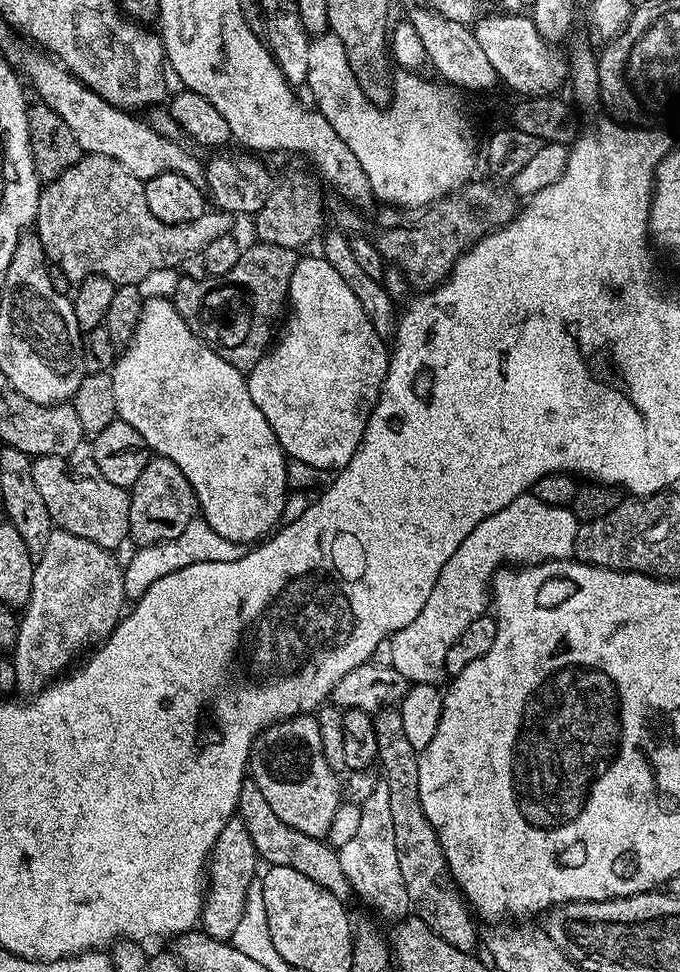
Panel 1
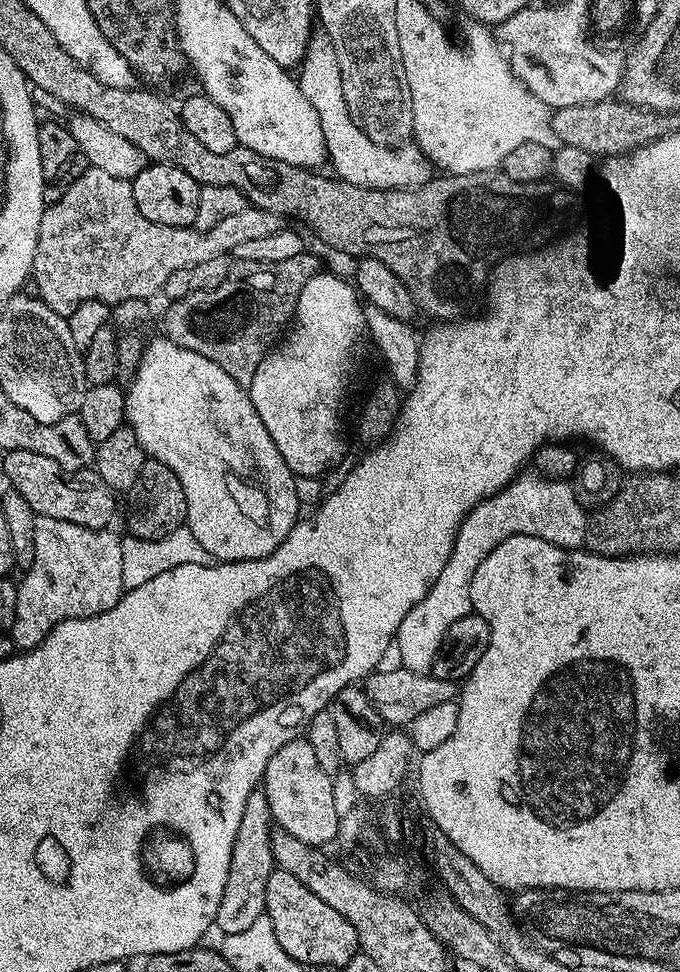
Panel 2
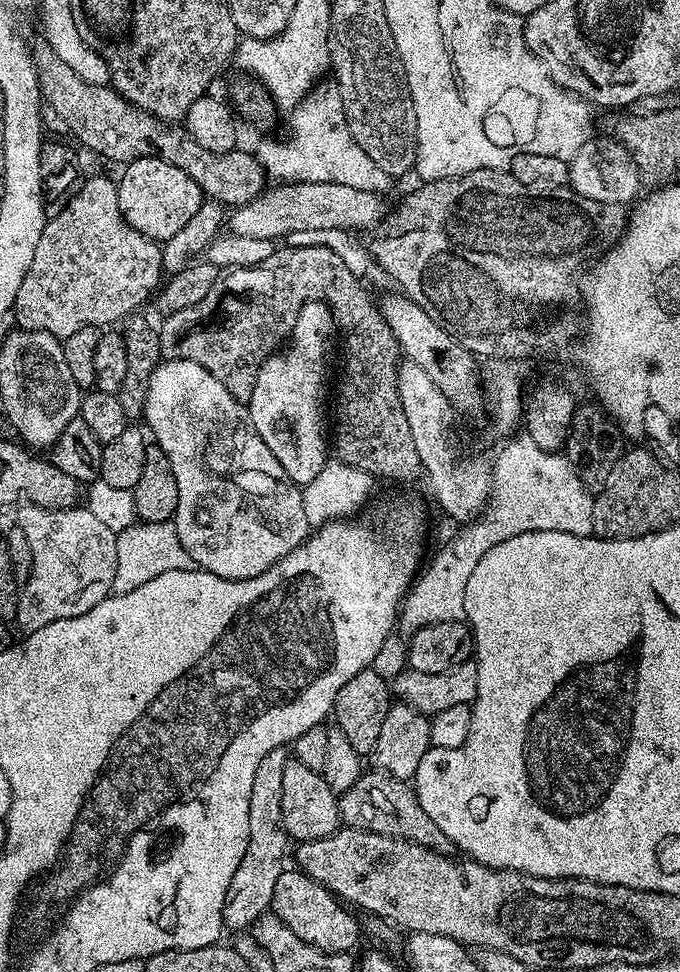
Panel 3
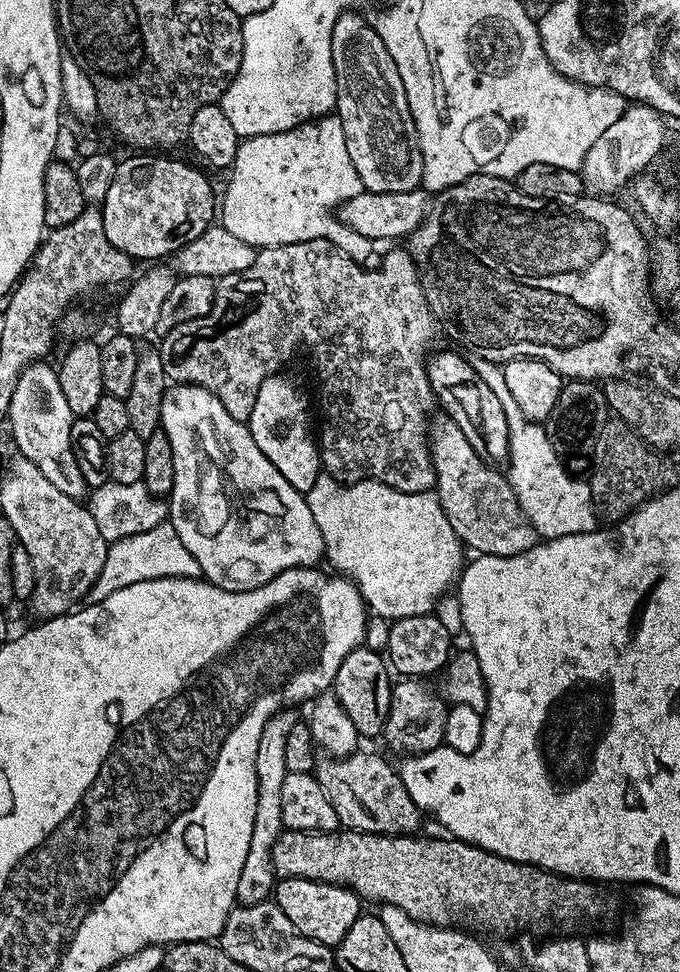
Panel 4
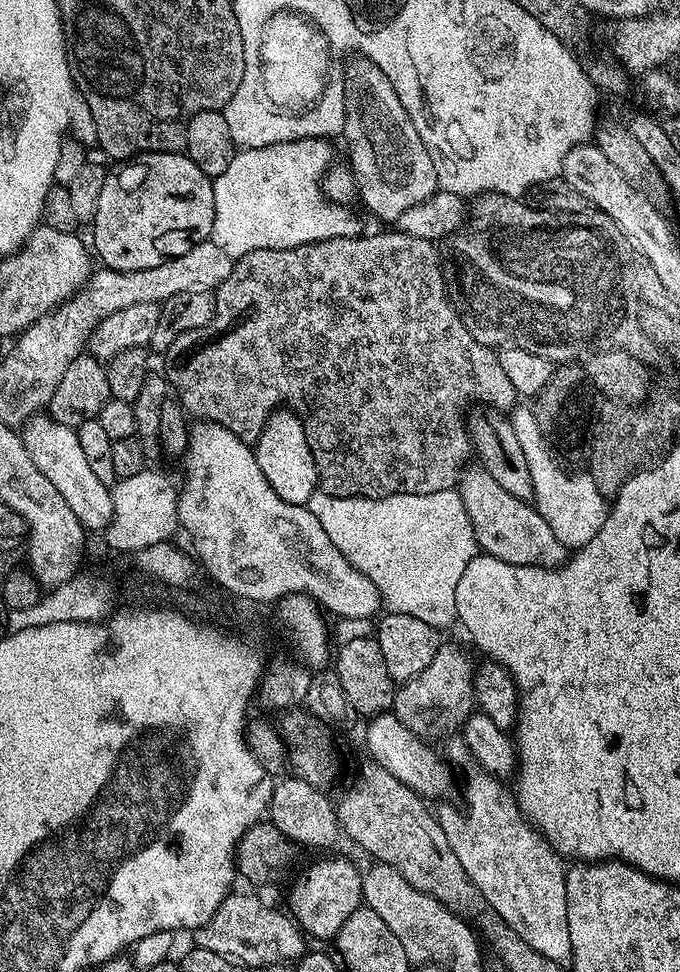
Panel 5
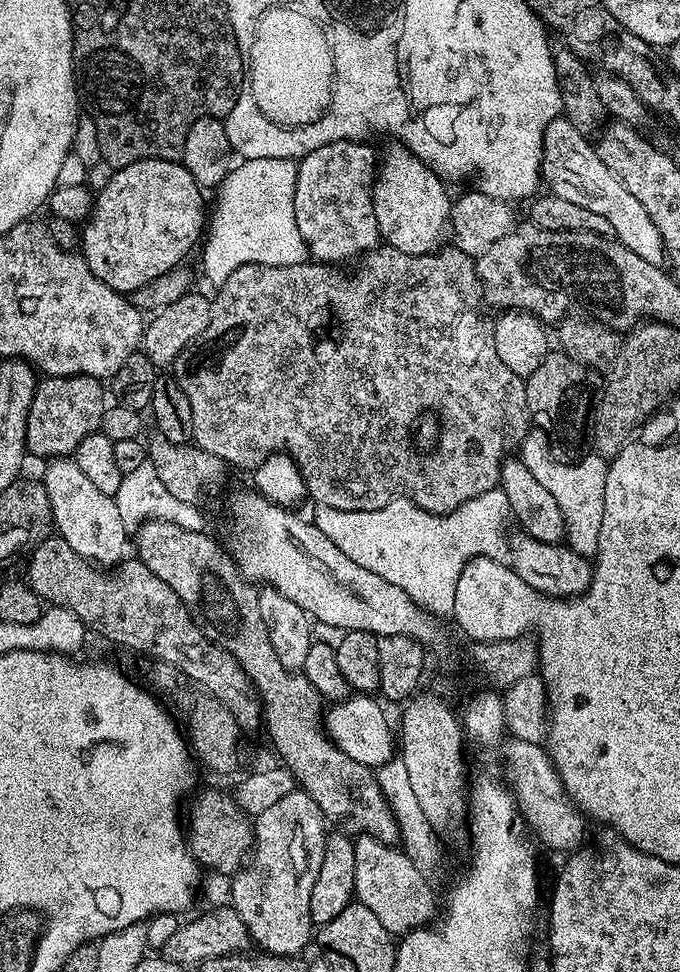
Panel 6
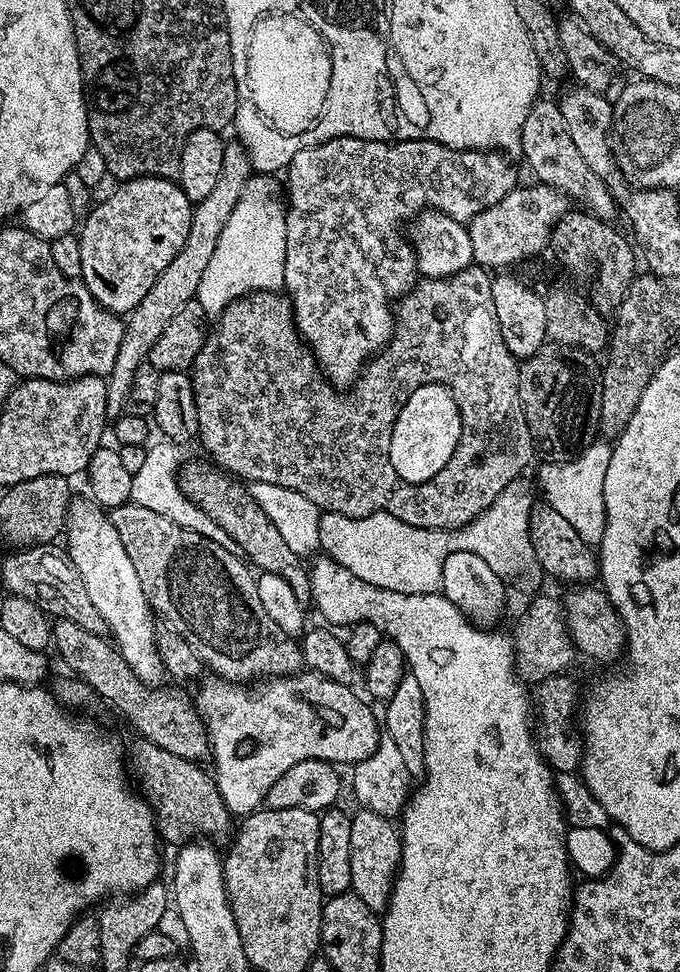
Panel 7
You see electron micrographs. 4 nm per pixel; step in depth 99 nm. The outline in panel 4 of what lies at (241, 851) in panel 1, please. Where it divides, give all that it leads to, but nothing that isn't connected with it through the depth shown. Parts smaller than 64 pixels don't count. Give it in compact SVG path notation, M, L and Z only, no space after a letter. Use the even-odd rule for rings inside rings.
M280 709L264 723L262 737L259 738L258 751L255 755L256 803L254 829L250 838L250 849L245 865L238 878L236 899L242 906L265 903L273 893L276 875L272 864L273 843L284 831L282 822L282 785L289 772L286 764L286 742L292 726L300 720L297 709Z

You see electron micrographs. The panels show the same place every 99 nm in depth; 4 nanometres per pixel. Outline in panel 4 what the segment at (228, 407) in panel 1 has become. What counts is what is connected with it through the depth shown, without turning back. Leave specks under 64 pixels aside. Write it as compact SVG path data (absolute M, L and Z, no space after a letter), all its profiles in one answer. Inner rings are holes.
M173 383L161 400L159 427L166 434L166 438L170 438L170 450L174 454L174 486L166 504L166 516L174 526L174 530L178 530L178 538L182 538L182 546L186 546L186 550L190 550L190 554L194 554L194 562L198 562L200 567L200 576L209 584L231 592L249 592L258 586L266 586L266 582L278 578L278 574L282 574L286 570L311 568L319 565L321 563L319 560L325 559L322 530L318 530L318 522L314 522L314 514L310 514L310 506L305 493L294 490L294 486L290 486L290 482L286 482L286 478L282 478L278 466L274 466L274 462L270 462L270 458L266 458L266 454L262 454L262 450L258 450L258 442L254 442L247 423L232 417L226 411L226 406L222 406L222 402L218 402L218 398L214 394L210 394L210 390L197 384Z

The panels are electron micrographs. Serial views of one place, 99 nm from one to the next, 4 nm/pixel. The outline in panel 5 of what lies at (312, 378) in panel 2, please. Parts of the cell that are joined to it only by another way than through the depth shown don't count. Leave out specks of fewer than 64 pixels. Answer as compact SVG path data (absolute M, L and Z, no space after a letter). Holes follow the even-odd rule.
M276 410L268 417L260 437L254 441L256 461L266 474L266 482L274 488L274 494L291 504L307 505L318 490L320 475L314 466L314 454L310 454L308 435L304 423L292 410Z

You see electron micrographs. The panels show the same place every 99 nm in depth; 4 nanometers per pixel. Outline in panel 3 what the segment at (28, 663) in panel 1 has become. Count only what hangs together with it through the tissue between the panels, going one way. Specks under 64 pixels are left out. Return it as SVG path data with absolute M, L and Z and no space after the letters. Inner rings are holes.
M24 504L20 510L14 524L22 530L22 534L26 534L26 542L30 542L34 566L30 570L30 578L20 590L15 627L20 627L21 633L27 634L34 630L42 630L42 626L50 626L50 622L74 618L78 614L94 610L94 606L105 600L114 586L114 570L118 570L116 533L110 530L110 526L104 525L96 515L90 514L86 506L43 508L37 504Z

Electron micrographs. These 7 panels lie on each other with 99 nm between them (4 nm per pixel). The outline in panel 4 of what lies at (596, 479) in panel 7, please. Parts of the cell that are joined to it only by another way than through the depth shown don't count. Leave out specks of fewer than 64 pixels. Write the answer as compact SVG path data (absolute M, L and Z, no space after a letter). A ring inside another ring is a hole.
M476 360L474 367L480 380L486 382L486 386L494 390L498 402L502 402L502 410L506 410L508 485L514 490L518 498L518 506L534 526L537 537L553 540L562 538L566 534L593 532L598 526L598 517L588 480L577 478L568 471L565 461L560 459L560 455L550 442L547 427L543 423L528 420L526 414L518 410L518 402L514 402L514 394L510 394L506 386L506 374L501 365L489 360Z

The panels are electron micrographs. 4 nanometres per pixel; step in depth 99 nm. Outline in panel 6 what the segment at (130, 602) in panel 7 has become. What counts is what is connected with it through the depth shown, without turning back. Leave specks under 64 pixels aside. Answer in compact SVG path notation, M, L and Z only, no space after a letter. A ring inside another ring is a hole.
M56 458L44 472L42 483L50 498L52 523L55 531L74 546L74 550L83 560L91 560L97 566L116 566L125 559L128 548L129 529L124 527L122 514L115 499L102 490L97 490L86 478L75 459Z

